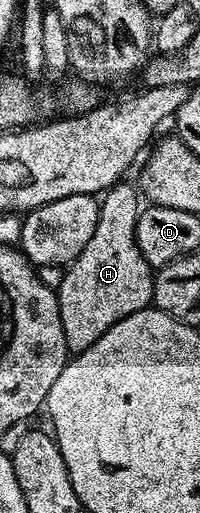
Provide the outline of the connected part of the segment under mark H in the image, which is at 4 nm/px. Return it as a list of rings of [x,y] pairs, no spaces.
[[[121,182],[103,193],[98,226],[94,226],[90,242],[86,242],[82,254],[64,268],[56,297],[69,353],[86,351],[110,326],[152,304],[154,269],[142,258],[136,245],[136,220],[142,211],[142,200],[137,189],[133,185],[132,188],[128,182]]]

